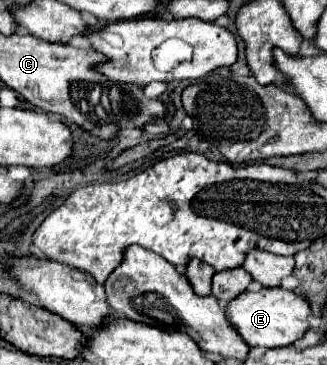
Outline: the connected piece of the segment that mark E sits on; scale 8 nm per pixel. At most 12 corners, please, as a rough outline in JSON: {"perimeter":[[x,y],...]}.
{"perimeter":[[250,287],[226,303],[248,345],[286,347],[306,333],[296,291]]}

